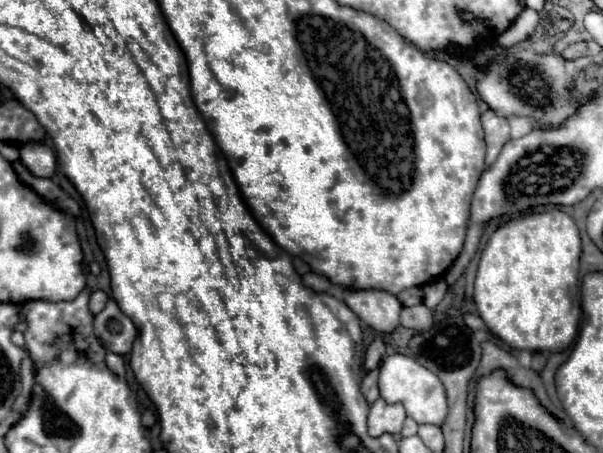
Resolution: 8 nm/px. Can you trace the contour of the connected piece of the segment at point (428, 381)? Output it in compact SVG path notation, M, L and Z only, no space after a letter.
M397 353L383 359L381 373L379 373L379 391L387 403L401 401L405 405L407 415L415 419L417 423L441 425L447 419L447 395L445 395L441 379L411 357Z

